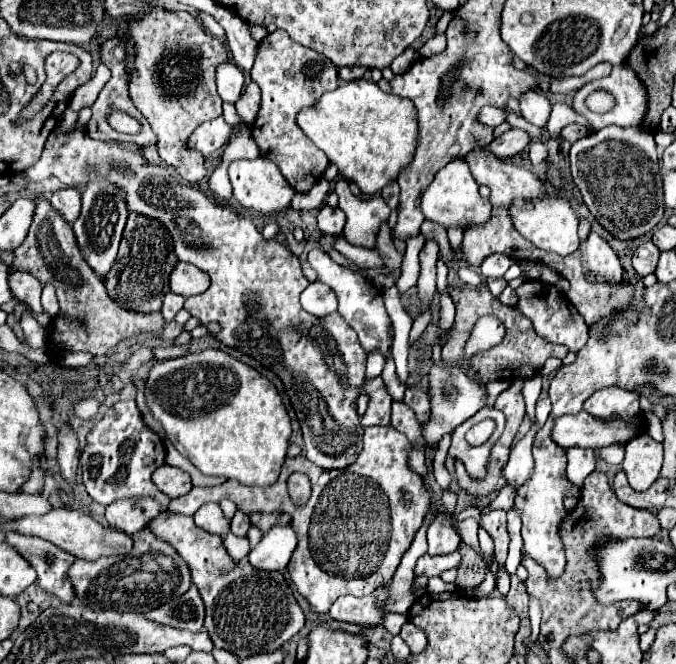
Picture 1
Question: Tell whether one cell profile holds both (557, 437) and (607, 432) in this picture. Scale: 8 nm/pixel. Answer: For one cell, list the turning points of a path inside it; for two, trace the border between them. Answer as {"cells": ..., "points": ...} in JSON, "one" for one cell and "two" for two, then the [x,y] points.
{"cells":"one","points":[[601,436]]}

